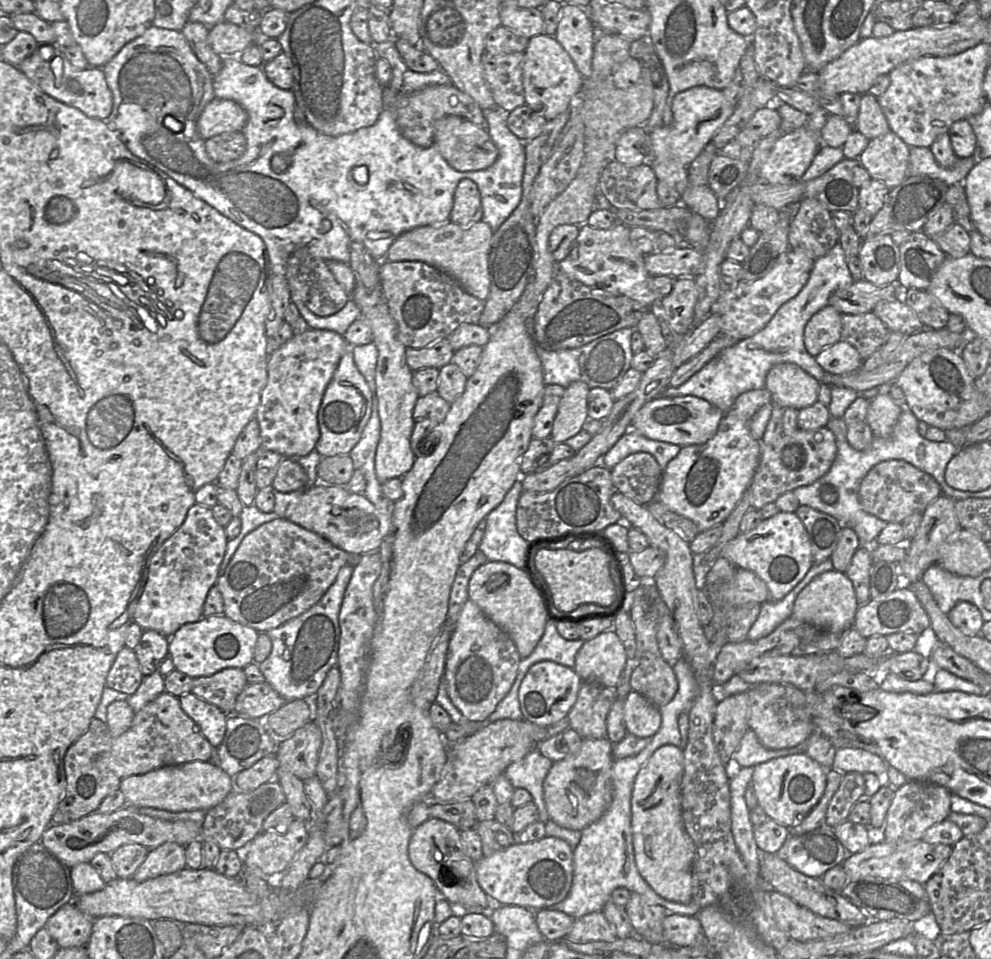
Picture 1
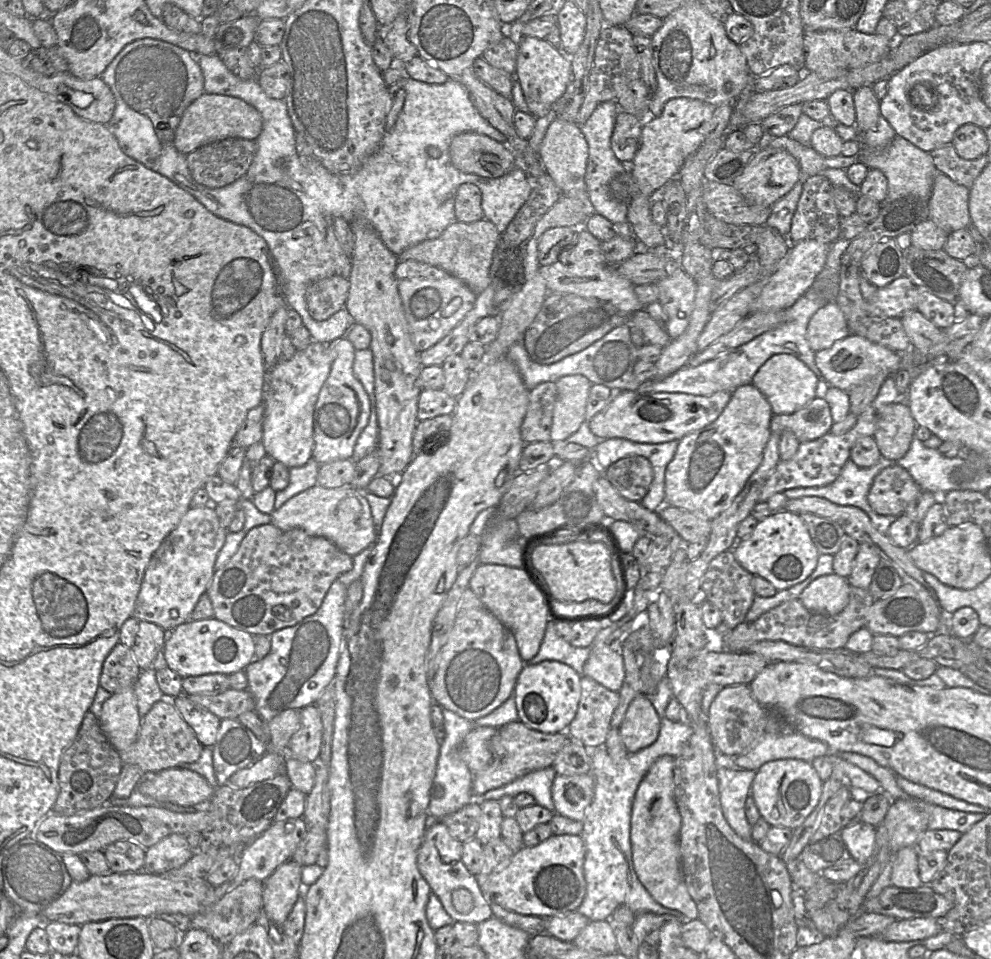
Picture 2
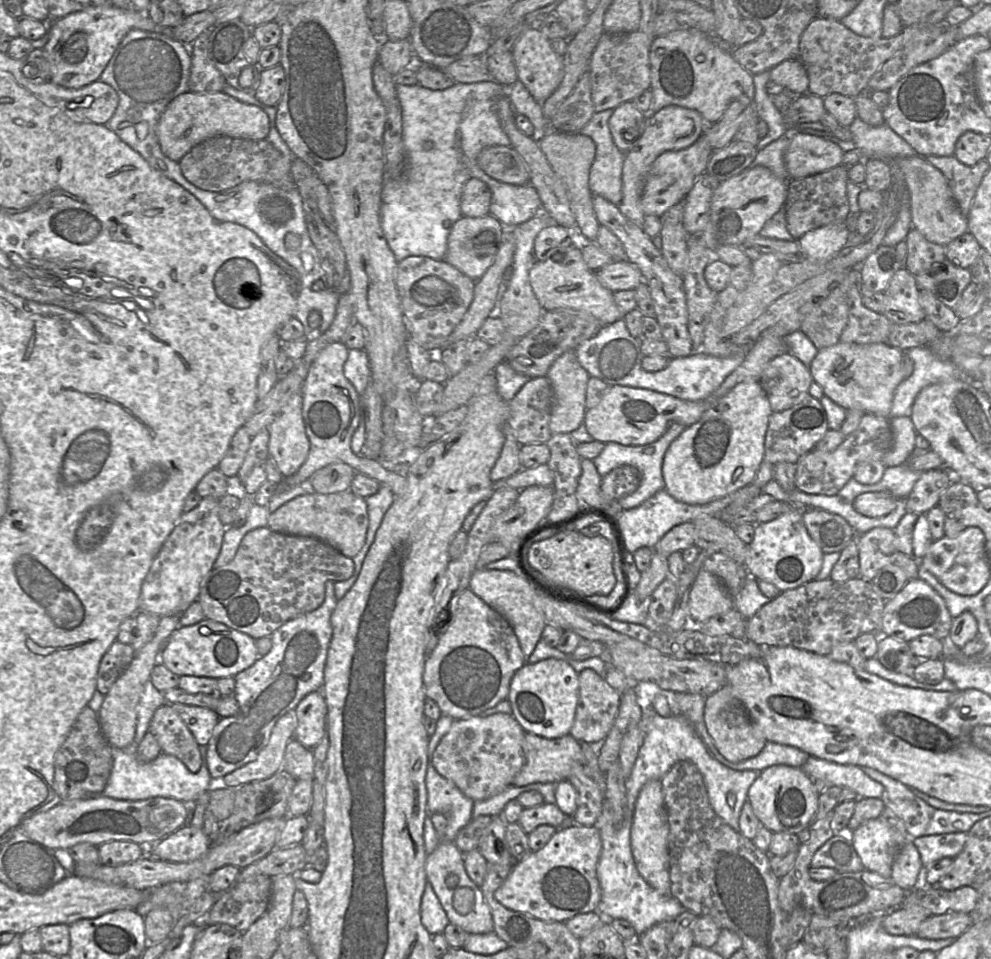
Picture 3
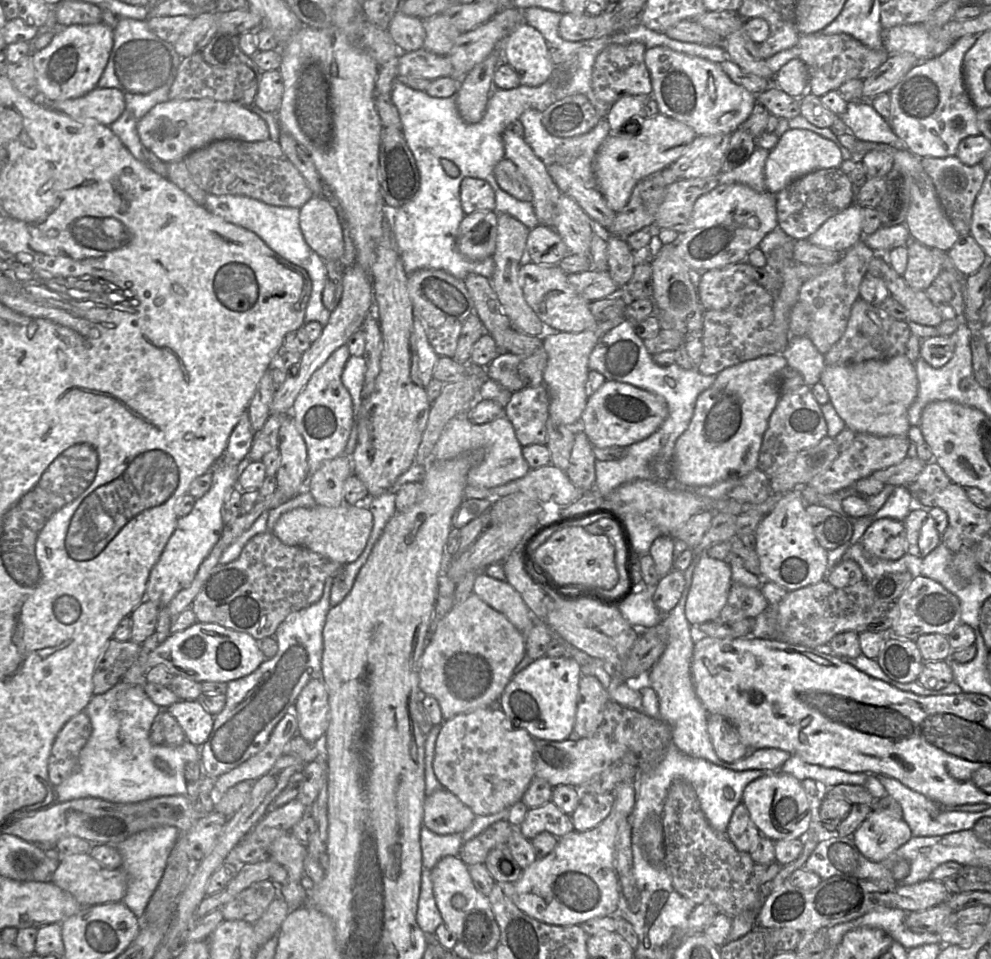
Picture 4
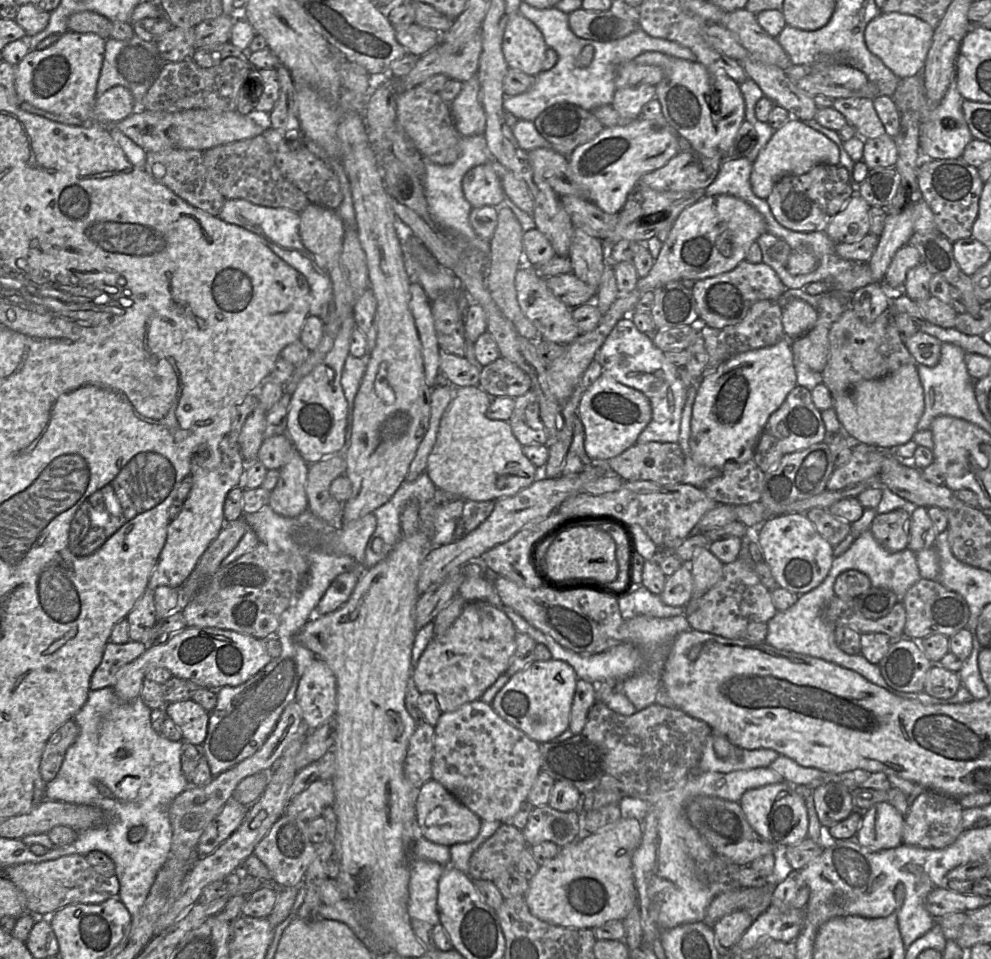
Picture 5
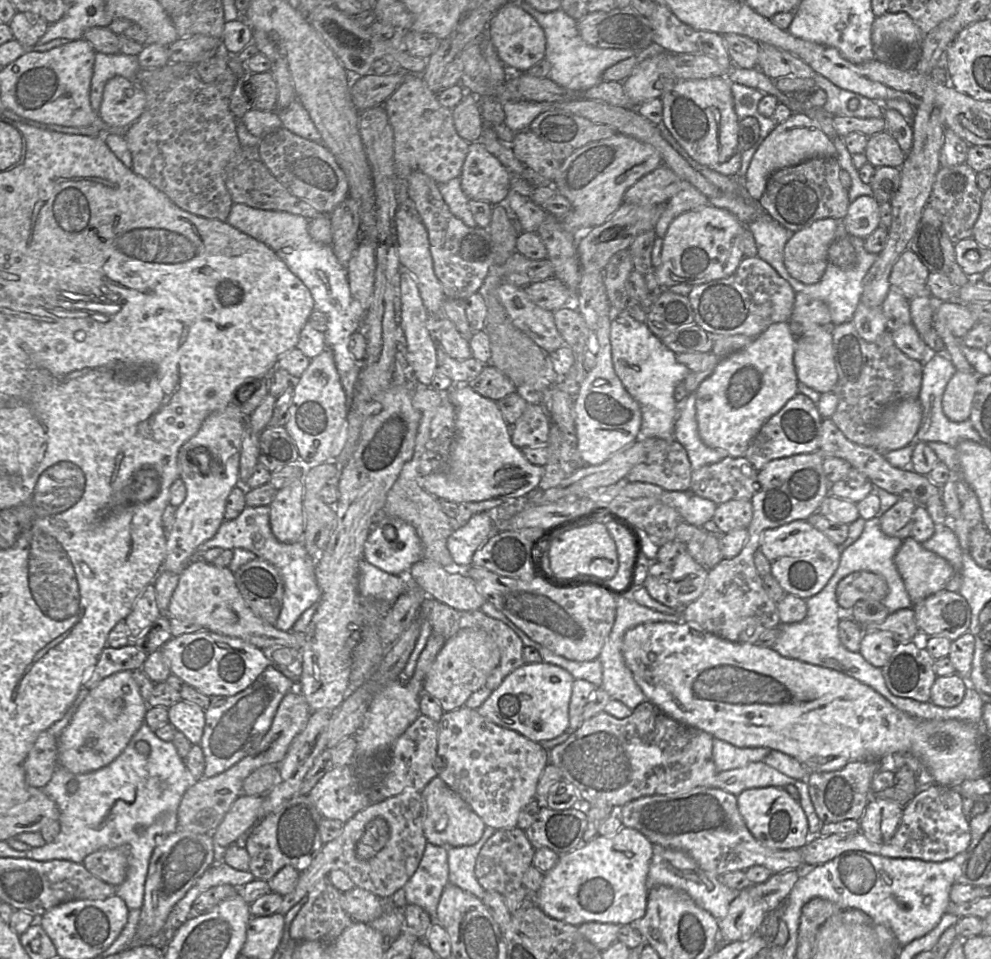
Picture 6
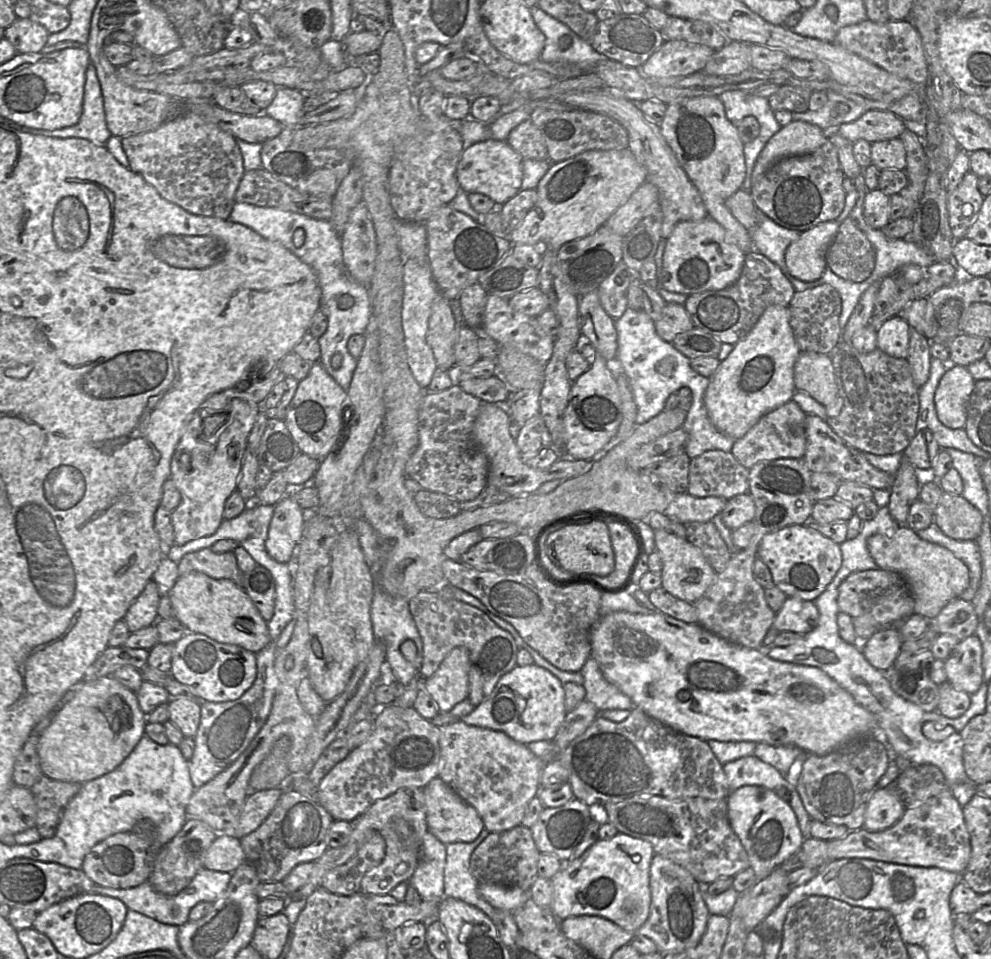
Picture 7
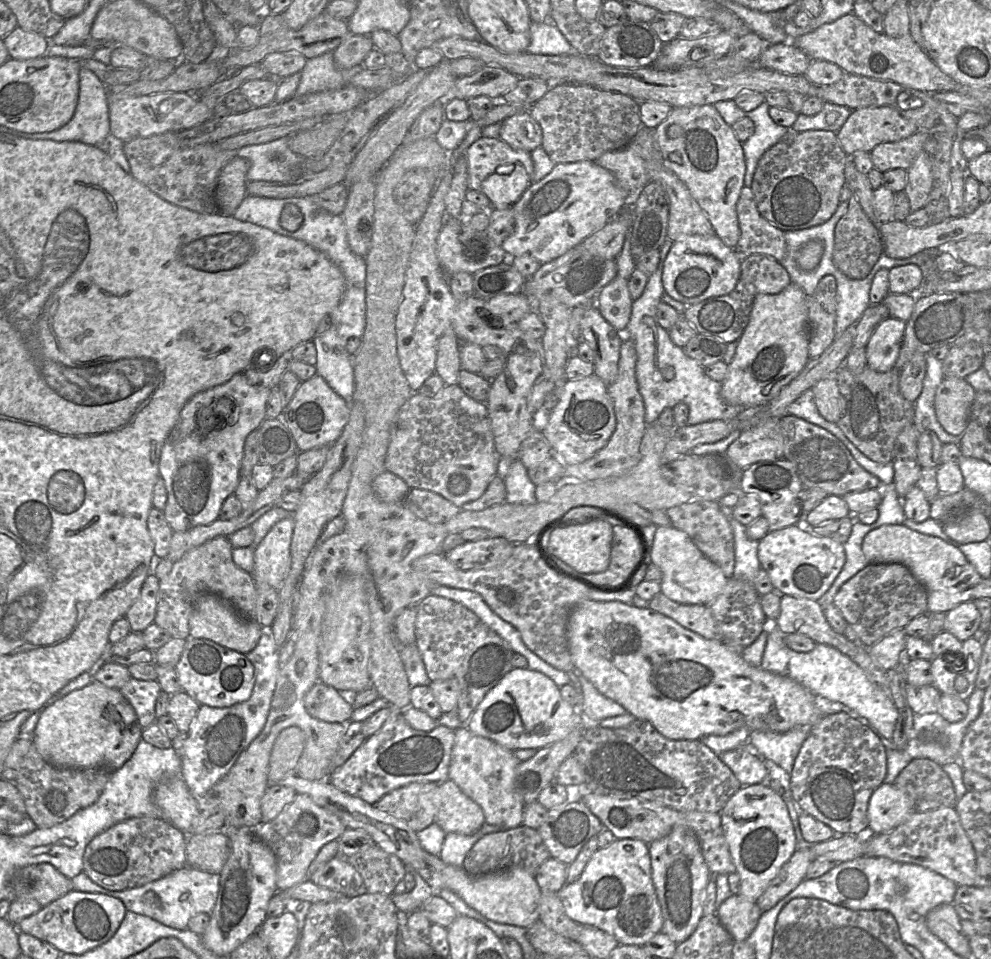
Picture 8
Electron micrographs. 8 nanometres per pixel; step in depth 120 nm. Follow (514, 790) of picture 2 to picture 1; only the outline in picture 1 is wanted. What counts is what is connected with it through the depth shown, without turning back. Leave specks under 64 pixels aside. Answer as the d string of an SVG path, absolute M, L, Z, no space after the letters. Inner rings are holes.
M534 749L521 760L512 763L505 771L514 788L525 788L531 793L539 811L539 821L545 824L550 818L545 805L543 785L553 763L538 749Z

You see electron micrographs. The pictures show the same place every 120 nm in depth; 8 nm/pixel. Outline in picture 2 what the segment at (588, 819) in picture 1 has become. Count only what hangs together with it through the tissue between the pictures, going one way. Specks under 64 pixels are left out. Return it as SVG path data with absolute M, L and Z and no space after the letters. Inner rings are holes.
M592 772L580 775L556 775L552 785L554 813L582 821L595 795L595 777Z

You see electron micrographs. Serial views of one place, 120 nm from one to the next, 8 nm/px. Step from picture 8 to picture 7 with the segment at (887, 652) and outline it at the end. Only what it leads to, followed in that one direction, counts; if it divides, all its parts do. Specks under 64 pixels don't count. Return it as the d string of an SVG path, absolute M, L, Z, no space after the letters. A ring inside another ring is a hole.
M886 627L876 631L871 637L860 644L866 660L876 669L888 671L902 645L903 638L897 627Z

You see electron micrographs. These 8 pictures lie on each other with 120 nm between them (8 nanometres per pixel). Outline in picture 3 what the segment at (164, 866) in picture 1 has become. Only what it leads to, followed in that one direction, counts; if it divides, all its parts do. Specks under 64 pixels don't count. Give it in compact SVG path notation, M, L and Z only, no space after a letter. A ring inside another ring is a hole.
M184 825L155 843L151 854L146 855L169 862L190 862L203 856L213 844L202 828Z

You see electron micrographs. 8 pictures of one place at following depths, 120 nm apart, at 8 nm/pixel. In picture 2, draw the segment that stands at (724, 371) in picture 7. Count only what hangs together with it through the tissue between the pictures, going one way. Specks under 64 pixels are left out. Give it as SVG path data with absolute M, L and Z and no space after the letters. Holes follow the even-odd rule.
M752 383L735 389L723 412L713 423L679 440L677 451L665 470L665 505L700 514L710 521L725 511L762 461L771 434L772 416L770 403Z

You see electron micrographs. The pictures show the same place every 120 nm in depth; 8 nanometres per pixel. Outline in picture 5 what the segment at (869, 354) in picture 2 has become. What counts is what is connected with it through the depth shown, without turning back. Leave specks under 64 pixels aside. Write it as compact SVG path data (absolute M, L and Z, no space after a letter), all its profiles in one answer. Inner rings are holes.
M915 364L901 366L880 379L858 382L848 393L833 400L842 432L852 441L895 449L912 440L924 412L924 392Z

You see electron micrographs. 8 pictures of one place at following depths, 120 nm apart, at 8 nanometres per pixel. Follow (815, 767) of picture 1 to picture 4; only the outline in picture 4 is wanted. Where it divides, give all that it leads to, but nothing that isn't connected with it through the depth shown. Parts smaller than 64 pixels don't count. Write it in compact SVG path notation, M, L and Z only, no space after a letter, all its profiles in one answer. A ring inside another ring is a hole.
M775 771L770 775L752 781L745 788L742 803L762 836L772 840L803 838L811 824L811 800L801 781L792 775Z

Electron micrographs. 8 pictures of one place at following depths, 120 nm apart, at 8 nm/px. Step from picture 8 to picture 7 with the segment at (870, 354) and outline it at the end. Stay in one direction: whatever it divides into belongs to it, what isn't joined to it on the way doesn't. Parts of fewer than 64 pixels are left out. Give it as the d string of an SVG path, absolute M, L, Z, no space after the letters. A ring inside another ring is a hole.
M901 315L888 318L877 328L877 348L892 357L906 359L910 331L910 325Z

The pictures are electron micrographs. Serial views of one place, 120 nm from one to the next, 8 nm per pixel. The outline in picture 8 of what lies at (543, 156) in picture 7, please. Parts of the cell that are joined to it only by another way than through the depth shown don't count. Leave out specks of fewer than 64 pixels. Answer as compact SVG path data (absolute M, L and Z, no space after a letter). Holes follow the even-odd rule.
M526 110L506 118L499 137L512 148L531 152L542 145L542 128Z

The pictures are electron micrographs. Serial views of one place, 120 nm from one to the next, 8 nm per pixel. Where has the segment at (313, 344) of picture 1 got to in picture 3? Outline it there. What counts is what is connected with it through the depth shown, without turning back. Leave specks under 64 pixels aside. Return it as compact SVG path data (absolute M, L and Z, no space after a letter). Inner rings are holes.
M301 392L295 393L283 407L281 413L268 427L269 455L273 458L284 477L295 474L307 459L310 450L310 441L306 433L302 413L303 397Z

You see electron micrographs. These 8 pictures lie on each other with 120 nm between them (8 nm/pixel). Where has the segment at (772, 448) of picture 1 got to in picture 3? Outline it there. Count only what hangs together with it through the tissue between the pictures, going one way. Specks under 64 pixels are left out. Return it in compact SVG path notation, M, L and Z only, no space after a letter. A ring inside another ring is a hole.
M864 413L857 429L848 435L835 450L822 452L814 448L799 458L796 463L795 486L808 494L836 495L854 477L855 469L859 464L882 461L892 444L893 435L889 419L872 413Z

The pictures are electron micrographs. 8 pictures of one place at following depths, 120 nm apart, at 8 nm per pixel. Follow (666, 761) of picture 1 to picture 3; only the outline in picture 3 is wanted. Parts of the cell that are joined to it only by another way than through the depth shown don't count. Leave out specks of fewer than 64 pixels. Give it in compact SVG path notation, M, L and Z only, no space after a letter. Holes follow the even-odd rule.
M649 780L639 793L631 828L631 849L636 868L643 879L660 894L671 896L669 821L664 804L662 780Z

